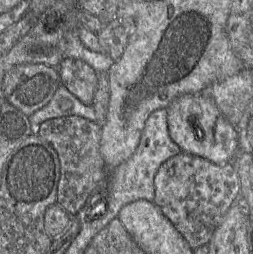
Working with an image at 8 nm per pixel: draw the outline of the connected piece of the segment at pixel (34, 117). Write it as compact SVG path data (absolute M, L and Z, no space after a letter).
M61 84L49 103L28 117L32 132L36 134L43 122L53 118L73 115L82 116L93 122L97 121L93 106L84 104L65 85Z

